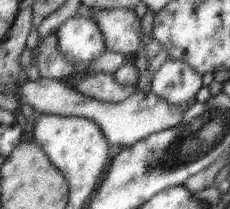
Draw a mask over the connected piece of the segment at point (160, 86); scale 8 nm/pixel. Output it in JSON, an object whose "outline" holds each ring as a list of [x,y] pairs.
{"outline":[[[167,60],[155,71],[151,92],[169,103],[185,103],[203,87],[203,74],[181,60]]]}

